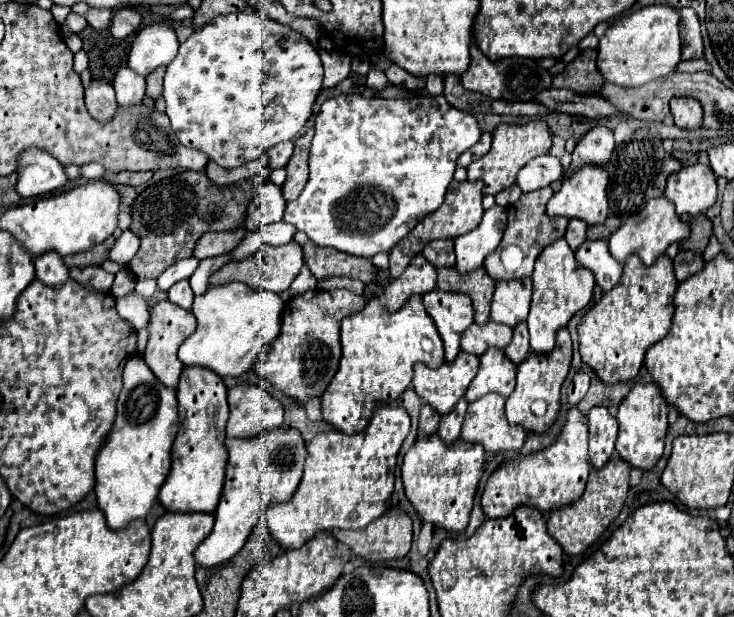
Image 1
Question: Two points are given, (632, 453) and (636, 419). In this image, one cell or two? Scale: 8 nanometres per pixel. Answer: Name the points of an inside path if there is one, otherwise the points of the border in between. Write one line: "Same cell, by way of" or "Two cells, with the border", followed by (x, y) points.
Same cell, by way of (632, 439)

